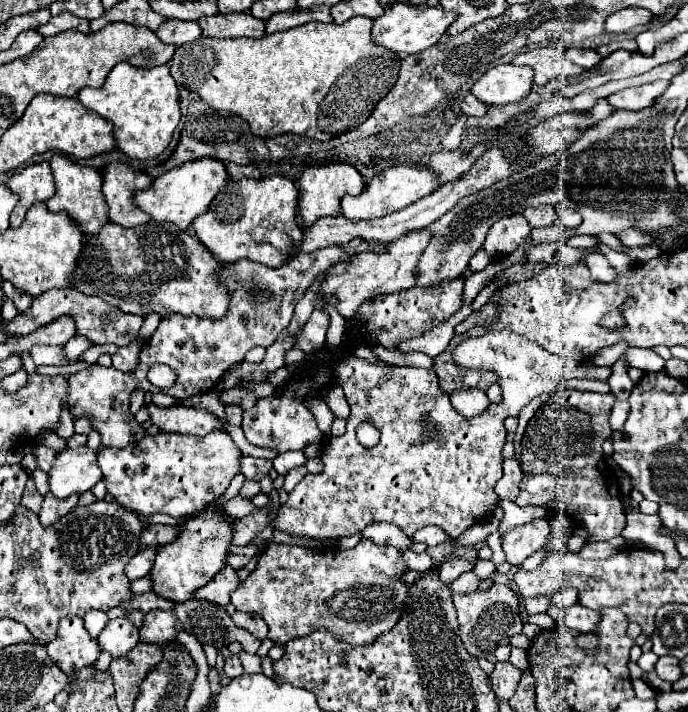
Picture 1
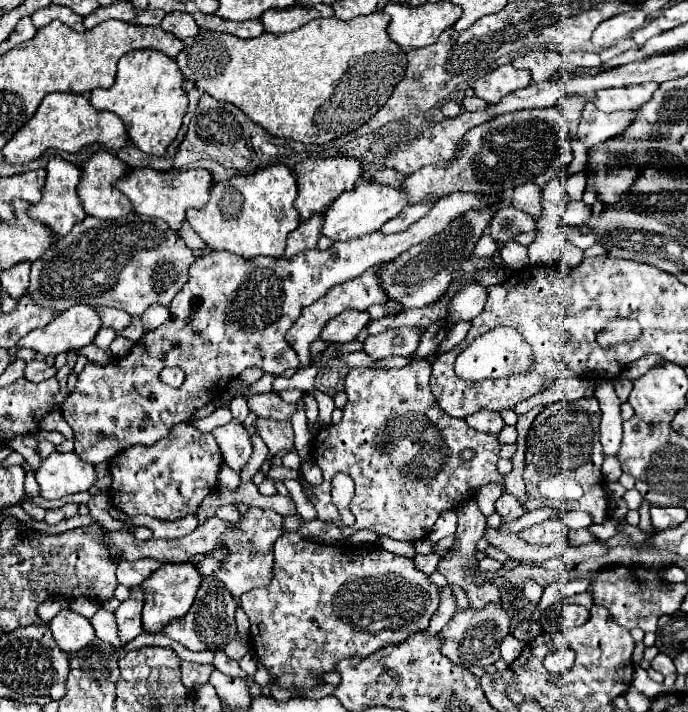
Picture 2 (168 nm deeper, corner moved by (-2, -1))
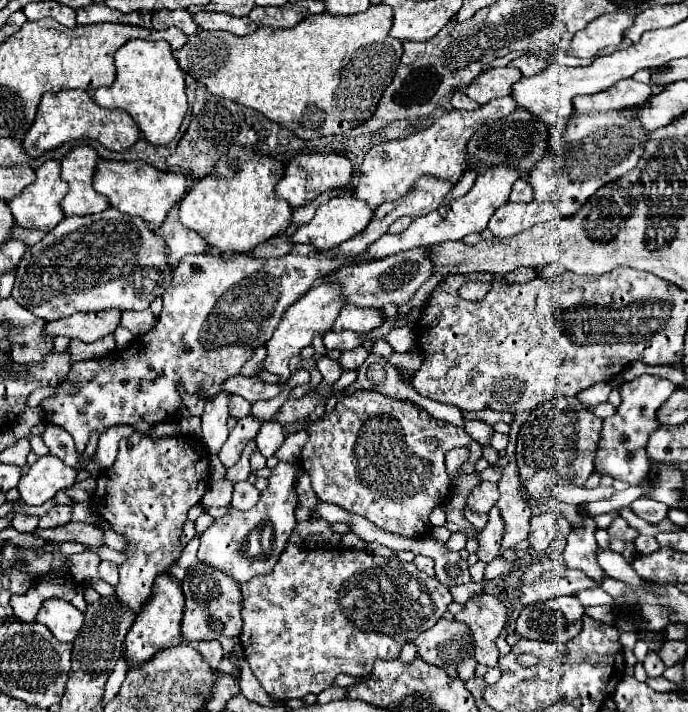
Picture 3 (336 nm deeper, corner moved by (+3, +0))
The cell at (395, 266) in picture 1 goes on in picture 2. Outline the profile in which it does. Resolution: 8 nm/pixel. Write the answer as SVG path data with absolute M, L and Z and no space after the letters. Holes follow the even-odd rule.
M380 266L370 268L368 272L364 272L362 276L354 278L354 280L342 282L342 284L330 288L320 300L316 300L316 304L304 308L304 312L300 314L300 320L296 320L296 324L292 324L292 328L286 332L286 342L288 342L288 344L292 346L292 350L298 354L300 368L308 368L308 366L310 366L310 344L320 338L320 332L322 332L322 328L324 328L324 324L326 324L328 320L332 320L334 316L342 314L342 312L348 310L348 308L366 310L366 308L372 306L372 304L384 304L384 302L388 302L388 298L384 296L384 290L380 288L380 280L378 280L378 276L376 276L376 270L380 270Z

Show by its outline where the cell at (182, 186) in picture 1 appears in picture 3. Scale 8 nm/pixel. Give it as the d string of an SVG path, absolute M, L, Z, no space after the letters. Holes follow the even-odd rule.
M99 161L95 179L95 191L107 195L111 207L145 219L153 229L163 223L173 205L177 205L187 191L187 175L173 171L159 171L143 161Z

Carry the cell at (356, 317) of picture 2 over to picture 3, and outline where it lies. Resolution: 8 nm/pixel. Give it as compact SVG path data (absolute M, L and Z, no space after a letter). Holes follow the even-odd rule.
M345 305L339 313L339 317L333 323L333 331L341 329L351 329L357 333L369 333L375 327L381 327L385 321L385 315L379 313L377 309L367 309L367 307L355 307L355 305Z

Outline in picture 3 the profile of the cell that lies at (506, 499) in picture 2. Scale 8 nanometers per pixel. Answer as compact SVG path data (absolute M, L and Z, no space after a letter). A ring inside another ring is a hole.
M493 507L489 513L489 523L485 525L485 529L479 533L479 559L485 563L491 563L501 547L501 537L503 537L503 517L499 515L499 507Z

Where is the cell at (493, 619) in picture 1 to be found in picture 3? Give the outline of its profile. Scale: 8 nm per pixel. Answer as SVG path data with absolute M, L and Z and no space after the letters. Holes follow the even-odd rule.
M439 619L439 623L415 639L415 645L417 655L437 667L457 669L463 659L475 657L475 649L471 647L471 631L467 631L465 623L455 619Z

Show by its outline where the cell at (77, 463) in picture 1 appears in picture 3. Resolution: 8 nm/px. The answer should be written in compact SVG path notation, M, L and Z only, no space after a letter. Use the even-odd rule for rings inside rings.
M45 455L31 465L25 477L21 477L17 489L27 505L43 505L45 501L53 499L57 491L71 487L75 481L77 481L75 467L65 465L55 455Z

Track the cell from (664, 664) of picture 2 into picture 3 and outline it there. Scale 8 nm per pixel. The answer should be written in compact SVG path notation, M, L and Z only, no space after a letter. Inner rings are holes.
M649 651L649 653L647 653L647 657L645 657L645 661L643 661L643 667L645 667L645 671L647 671L649 677L659 677L659 675L663 675L663 671L665 671L665 665L663 665L661 657L659 657L655 651Z

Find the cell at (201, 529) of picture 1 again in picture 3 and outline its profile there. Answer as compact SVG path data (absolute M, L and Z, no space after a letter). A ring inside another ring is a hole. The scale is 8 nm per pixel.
M163 573L163 575L159 575L159 579L155 579L147 603L141 607L131 631L125 637L125 649L127 649L129 665L143 663L143 661L151 659L157 651L179 645L181 643L181 633L179 633L181 619L183 619L181 583L171 573Z

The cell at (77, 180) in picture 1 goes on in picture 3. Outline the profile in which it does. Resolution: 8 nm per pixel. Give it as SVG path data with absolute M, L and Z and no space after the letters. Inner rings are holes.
M47 159L39 169L35 169L37 179L27 185L19 197L9 201L13 219L19 227L23 229L41 229L41 231L51 231L63 221L63 207L61 201L67 195L67 183L61 179L61 163L55 159Z

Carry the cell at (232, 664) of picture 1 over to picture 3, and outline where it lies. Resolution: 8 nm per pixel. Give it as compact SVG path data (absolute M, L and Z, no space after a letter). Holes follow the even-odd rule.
M201 641L199 643L199 653L207 659L209 667L213 667L213 669L217 669L221 659L223 659L223 649L221 649L219 641Z

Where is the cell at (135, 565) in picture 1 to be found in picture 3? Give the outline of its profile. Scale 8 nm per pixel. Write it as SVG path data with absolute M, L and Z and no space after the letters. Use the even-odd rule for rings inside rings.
M101 561L99 563L99 575L101 575L101 579L107 581L107 583L111 583L111 585L117 585L117 581L119 581L119 569L117 567L119 565L115 565L111 561Z

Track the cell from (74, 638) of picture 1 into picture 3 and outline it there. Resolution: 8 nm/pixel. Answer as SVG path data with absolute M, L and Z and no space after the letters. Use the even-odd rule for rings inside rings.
M47 599L39 609L35 621L43 623L57 641L71 643L83 627L83 613L63 599Z

